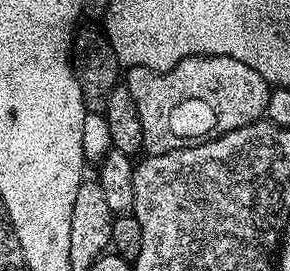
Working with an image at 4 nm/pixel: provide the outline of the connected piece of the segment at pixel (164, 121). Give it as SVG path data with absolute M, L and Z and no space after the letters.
M191 56L169 72L151 72L145 68L127 69L126 86L138 106L142 122L143 151L161 156L170 150L182 150L192 144L203 144L230 130L250 126L267 110L270 93L268 81L246 62L225 56Z

